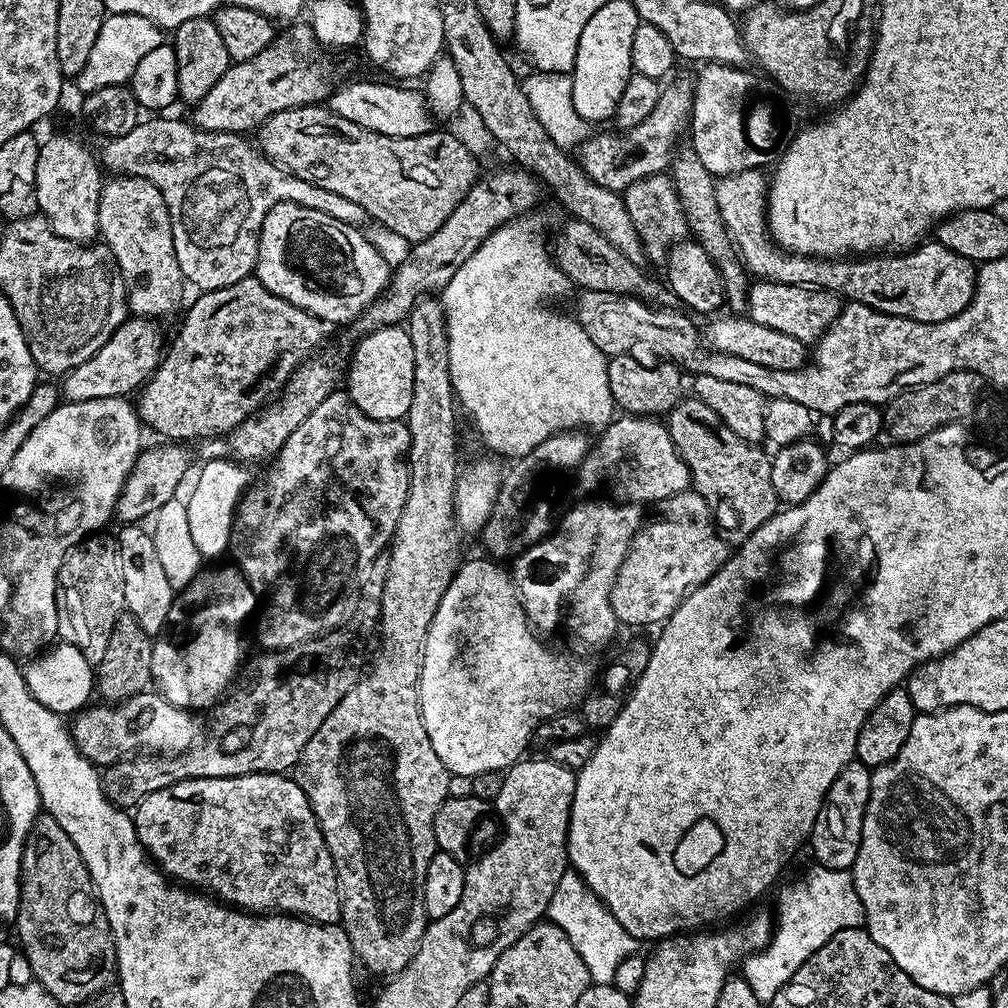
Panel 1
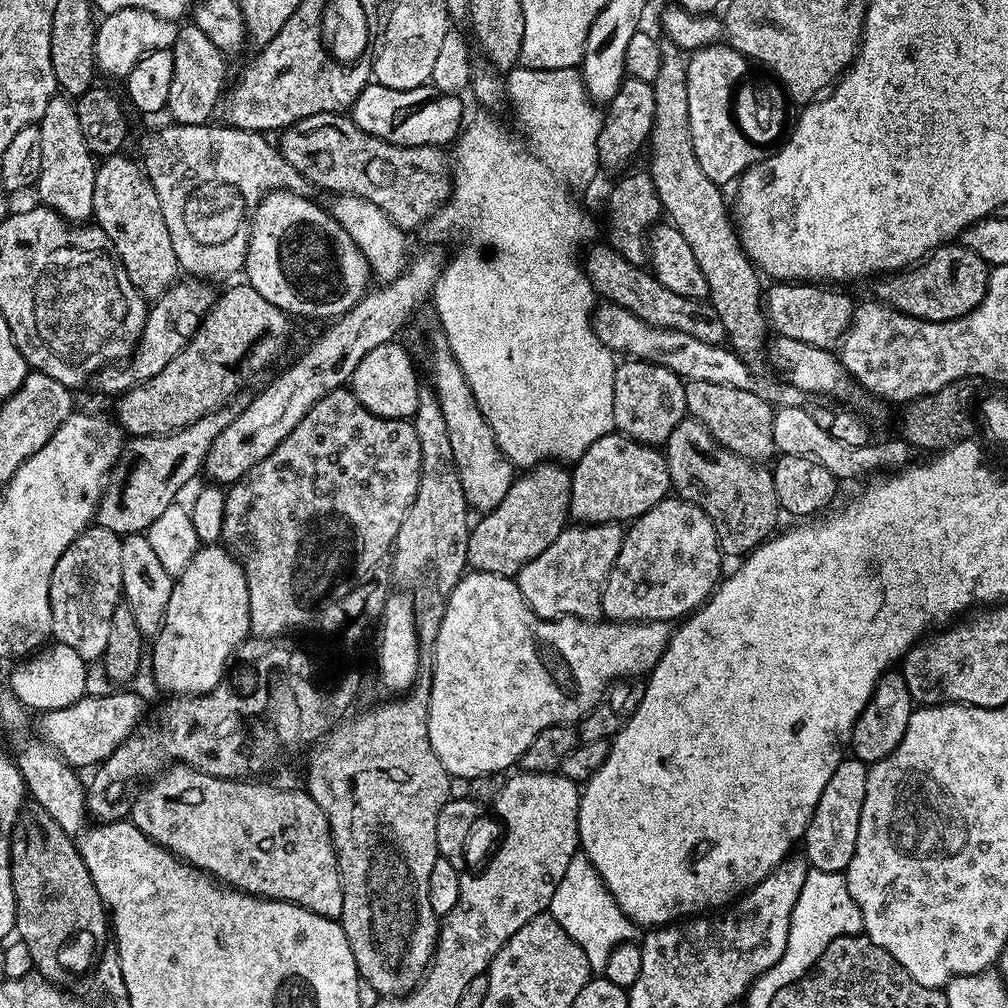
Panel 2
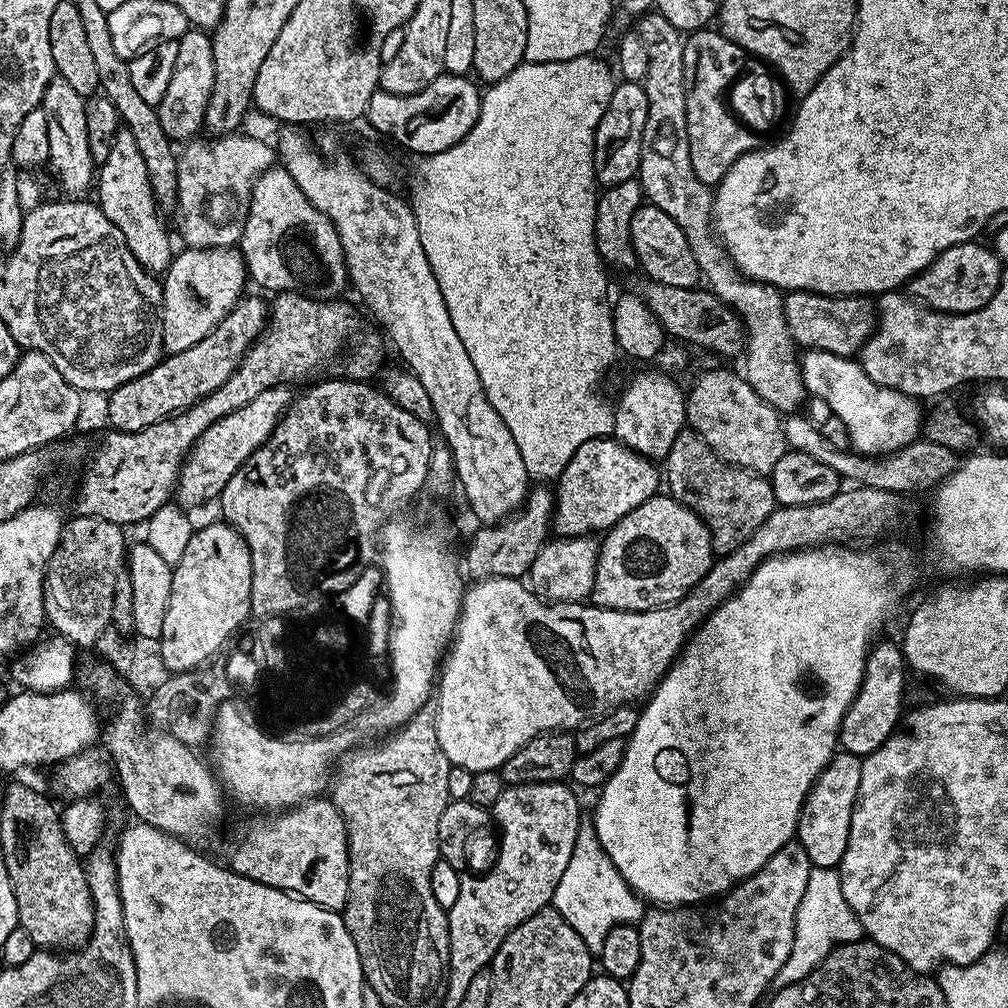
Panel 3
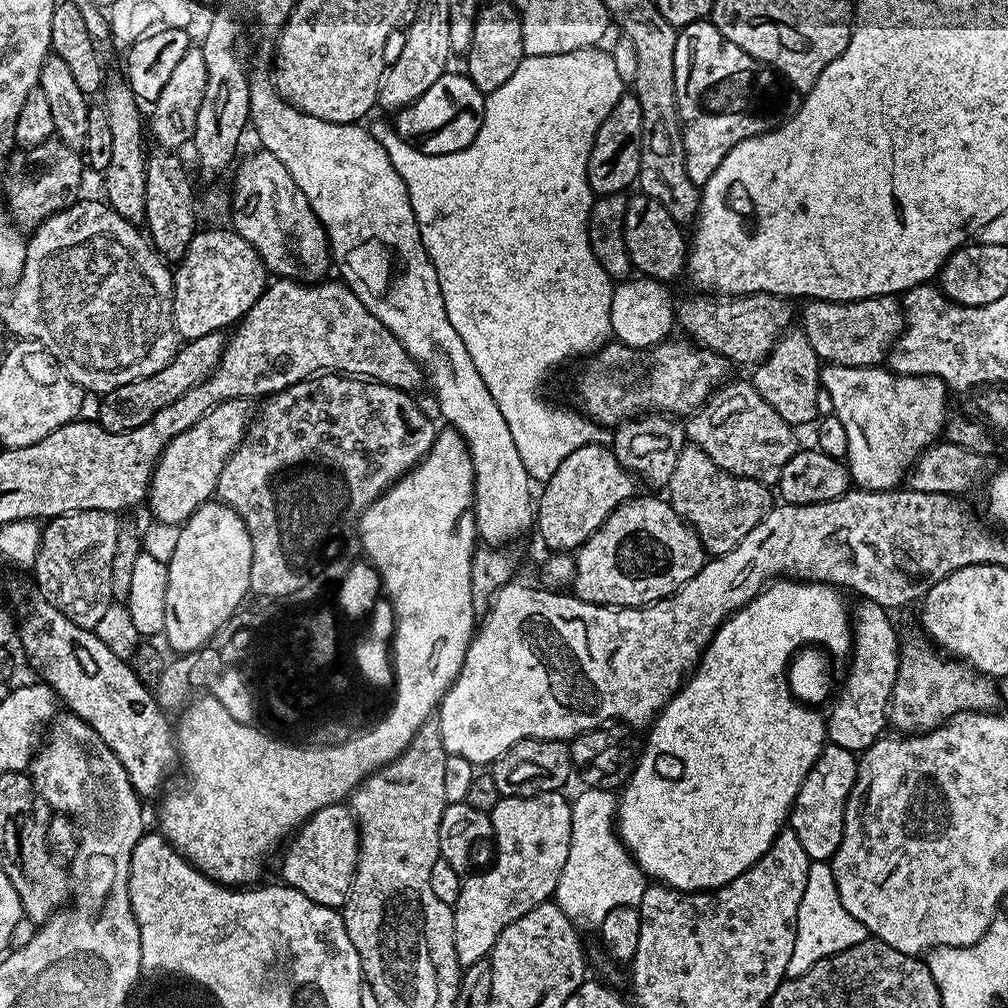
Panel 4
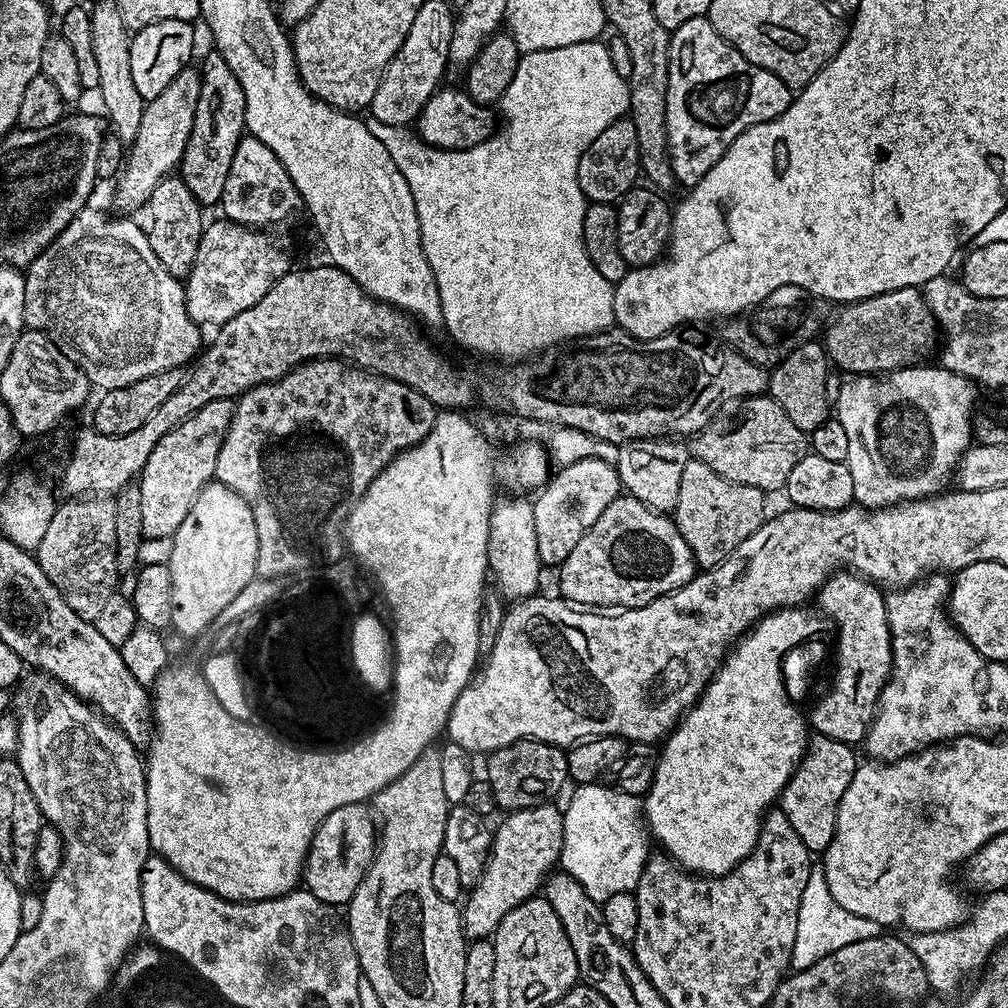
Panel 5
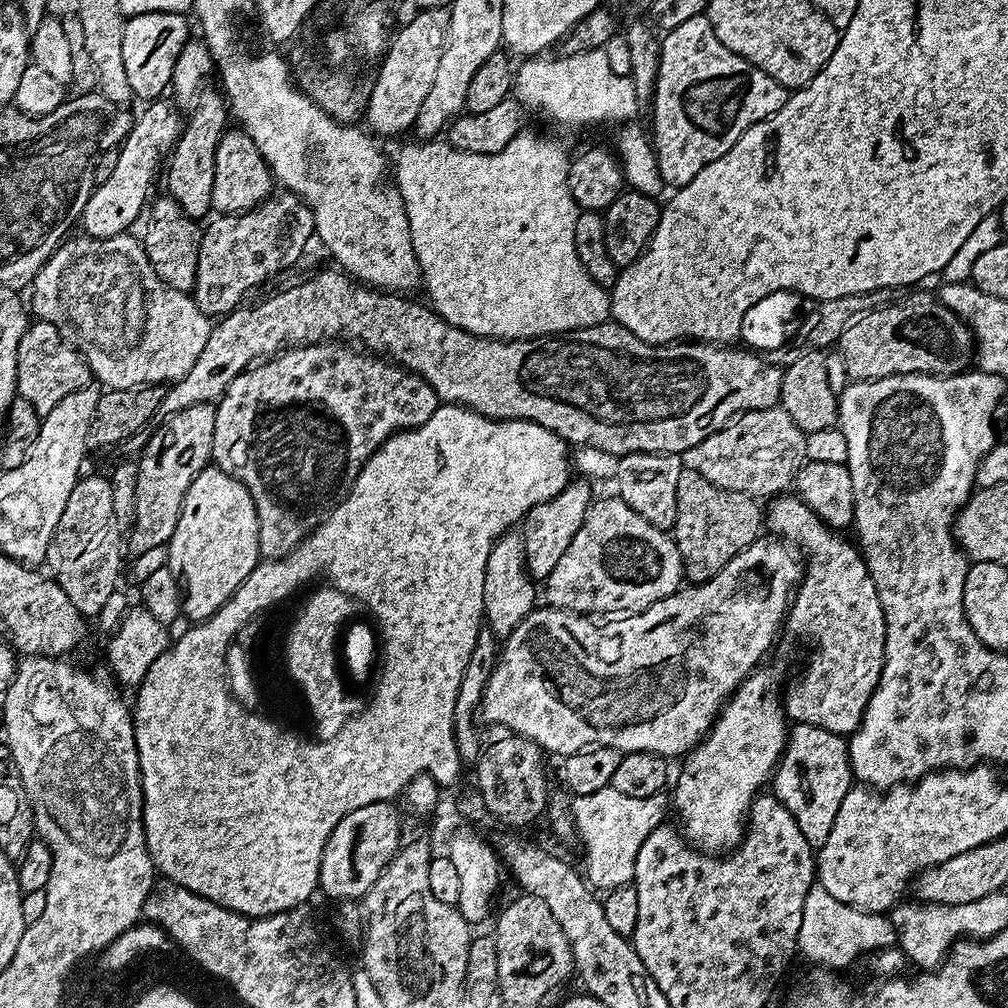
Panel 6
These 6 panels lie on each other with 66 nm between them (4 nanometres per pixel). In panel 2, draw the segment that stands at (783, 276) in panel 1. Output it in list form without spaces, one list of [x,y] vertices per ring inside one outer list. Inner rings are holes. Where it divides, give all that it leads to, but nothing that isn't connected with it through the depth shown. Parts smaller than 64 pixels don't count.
[[[949,242],[929,252],[919,264],[907,270],[881,275],[871,295],[880,303],[919,320],[958,319],[977,311],[985,303],[989,271],[989,264],[974,254],[974,250],[965,248],[960,242]]]

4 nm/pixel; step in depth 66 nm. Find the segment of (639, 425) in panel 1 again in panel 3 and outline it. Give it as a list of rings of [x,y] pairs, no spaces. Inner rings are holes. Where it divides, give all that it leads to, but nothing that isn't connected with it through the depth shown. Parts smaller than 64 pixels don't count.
[[[615,438],[582,442],[582,446],[578,446],[578,450],[574,450],[574,458],[570,458],[570,462],[562,470],[558,483],[555,485],[551,531],[557,537],[563,538],[566,536],[592,536],[613,528],[626,514],[630,514],[630,510],[642,506],[642,502],[646,502],[651,496],[655,496],[661,491],[662,472],[661,469],[659,472],[656,468],[659,467],[653,461],[638,455],[637,452],[630,450]]]

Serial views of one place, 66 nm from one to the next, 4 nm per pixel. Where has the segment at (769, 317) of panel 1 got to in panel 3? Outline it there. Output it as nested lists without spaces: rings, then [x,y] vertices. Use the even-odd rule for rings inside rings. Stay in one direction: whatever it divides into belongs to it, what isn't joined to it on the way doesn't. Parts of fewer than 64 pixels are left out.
[[[788,292],[784,317],[793,340],[804,350],[855,357],[874,331],[878,319],[871,299],[864,296],[821,296],[819,292]]]

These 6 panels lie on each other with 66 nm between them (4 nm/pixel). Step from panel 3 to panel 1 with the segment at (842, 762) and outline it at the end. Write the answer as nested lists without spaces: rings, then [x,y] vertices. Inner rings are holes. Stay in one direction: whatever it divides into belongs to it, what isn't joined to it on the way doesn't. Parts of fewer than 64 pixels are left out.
[[[859,762],[848,764],[842,770],[842,774],[834,778],[824,799],[822,810],[814,822],[810,837],[810,848],[812,844],[817,865],[826,868],[851,869],[862,838],[862,818],[866,814],[866,802],[870,798],[871,781],[872,769]]]

